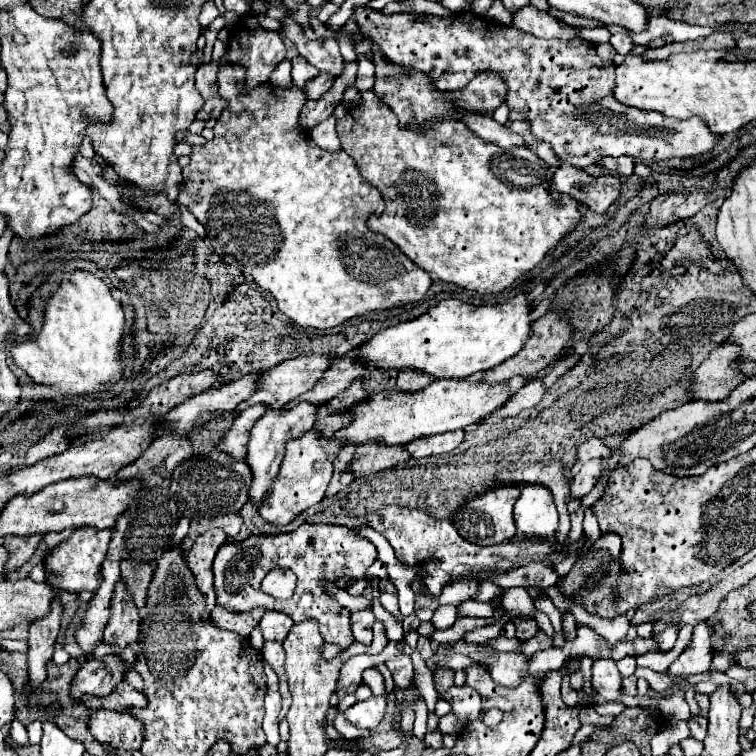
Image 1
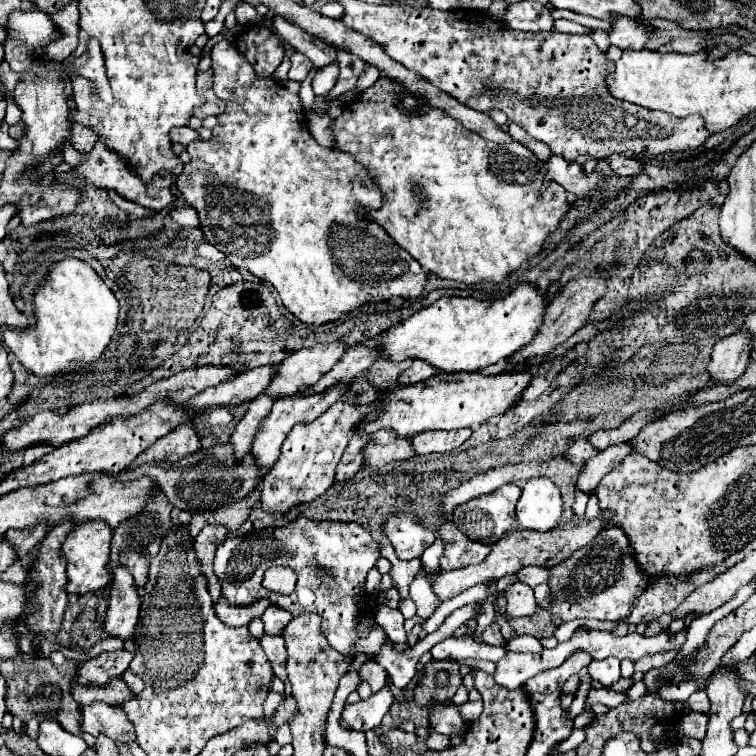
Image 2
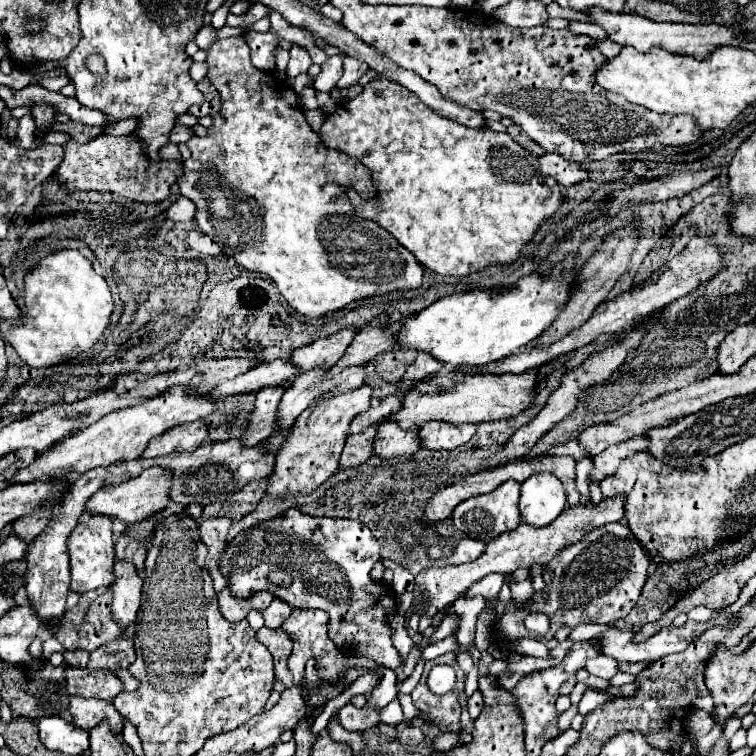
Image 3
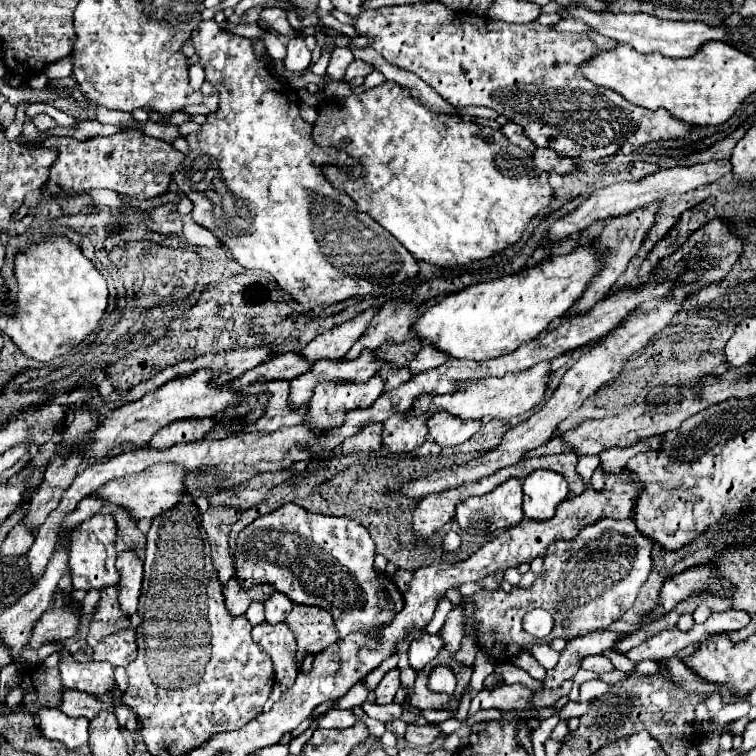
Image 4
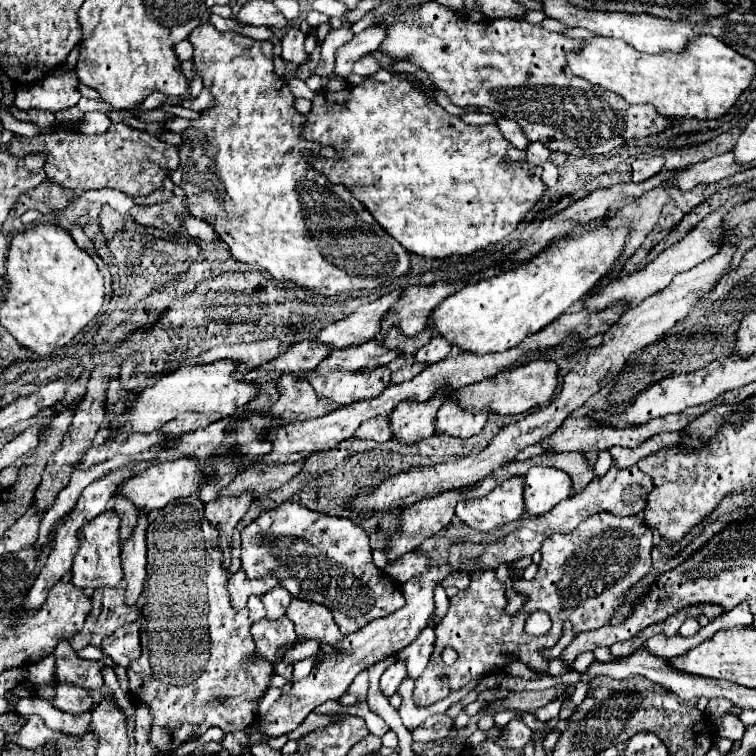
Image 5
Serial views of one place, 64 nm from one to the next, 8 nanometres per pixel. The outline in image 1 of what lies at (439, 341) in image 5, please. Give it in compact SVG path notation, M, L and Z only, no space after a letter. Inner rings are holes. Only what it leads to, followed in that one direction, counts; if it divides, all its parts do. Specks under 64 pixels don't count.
M400 372L396 388L404 392L416 392L422 390L428 382L432 382L432 376L424 376L424 372Z

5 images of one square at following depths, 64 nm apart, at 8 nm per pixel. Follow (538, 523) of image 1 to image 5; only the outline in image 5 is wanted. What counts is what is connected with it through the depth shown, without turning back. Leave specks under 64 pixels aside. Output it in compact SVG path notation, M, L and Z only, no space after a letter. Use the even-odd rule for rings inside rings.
M532 466L524 476L526 512L540 516L550 512L558 502L572 496L572 482L566 472L548 466Z

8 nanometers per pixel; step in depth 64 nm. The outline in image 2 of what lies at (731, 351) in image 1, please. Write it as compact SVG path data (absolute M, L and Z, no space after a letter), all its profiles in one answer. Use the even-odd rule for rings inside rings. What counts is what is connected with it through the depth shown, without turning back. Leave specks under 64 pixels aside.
M744 332L730 334L716 342L708 372L714 382L734 382L742 376L744 368L750 364L752 344L748 344L748 336Z

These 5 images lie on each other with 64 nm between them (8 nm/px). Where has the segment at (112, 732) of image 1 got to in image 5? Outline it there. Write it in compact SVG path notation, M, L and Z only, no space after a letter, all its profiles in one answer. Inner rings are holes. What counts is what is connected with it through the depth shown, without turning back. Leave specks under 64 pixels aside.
M56 682L56 696L52 698L52 706L56 706L62 712L70 714L82 714L92 708L94 700L88 690L76 686L76 684L62 684Z

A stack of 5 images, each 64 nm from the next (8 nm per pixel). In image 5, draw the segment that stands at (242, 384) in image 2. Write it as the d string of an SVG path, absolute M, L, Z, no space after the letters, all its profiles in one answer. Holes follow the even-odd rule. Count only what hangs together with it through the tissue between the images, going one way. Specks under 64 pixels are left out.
M302 340L282 352L276 360L260 366L260 372L278 372L278 374L304 374L314 370L328 356L328 348L320 348L320 344L312 340Z

